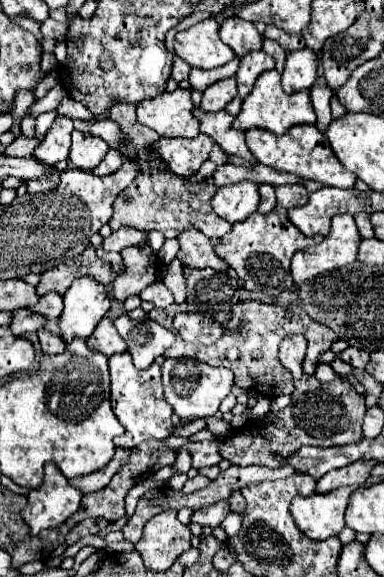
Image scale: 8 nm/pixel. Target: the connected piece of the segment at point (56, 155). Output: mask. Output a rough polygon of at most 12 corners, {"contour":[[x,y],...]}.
{"contour":[[57,116],[35,156],[55,164],[67,160],[73,120]]}

